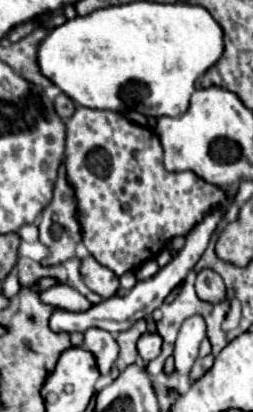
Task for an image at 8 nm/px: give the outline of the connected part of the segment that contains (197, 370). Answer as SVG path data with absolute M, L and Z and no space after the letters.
M210 353L210 355L206 355L206 357L198 357L196 359L196 363L192 365L192 371L190 371L190 379L192 381L196 381L196 379L200 379L210 367L212 367L212 363L214 363L214 355Z

